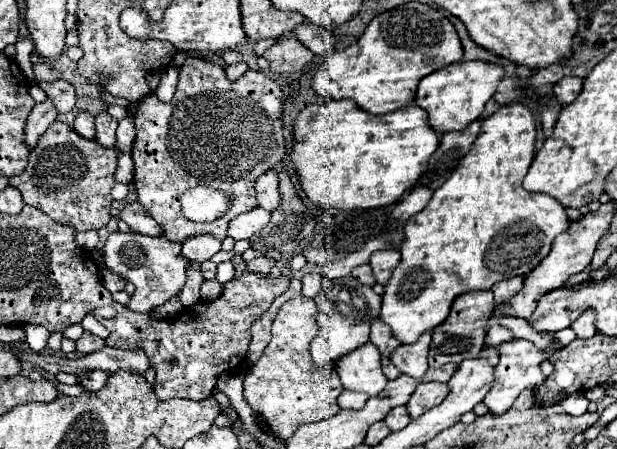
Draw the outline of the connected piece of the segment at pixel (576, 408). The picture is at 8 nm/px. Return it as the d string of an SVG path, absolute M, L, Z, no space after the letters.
M576 392L570 395L570 398L564 398L560 402L560 406L572 416L582 416L584 412L588 411L588 400L586 400L583 392Z

